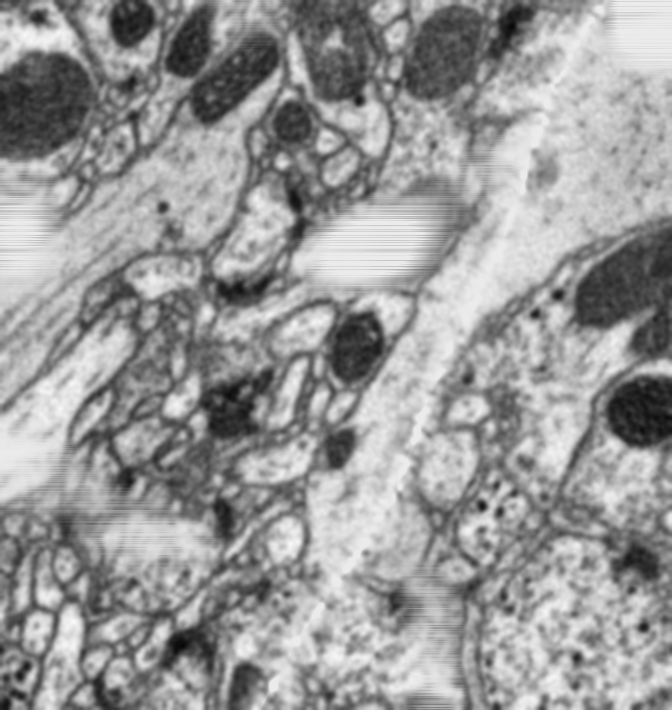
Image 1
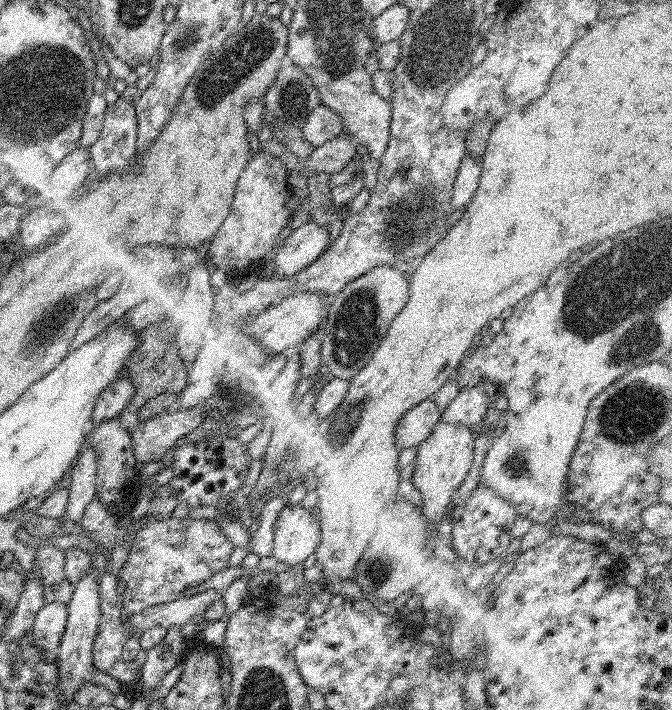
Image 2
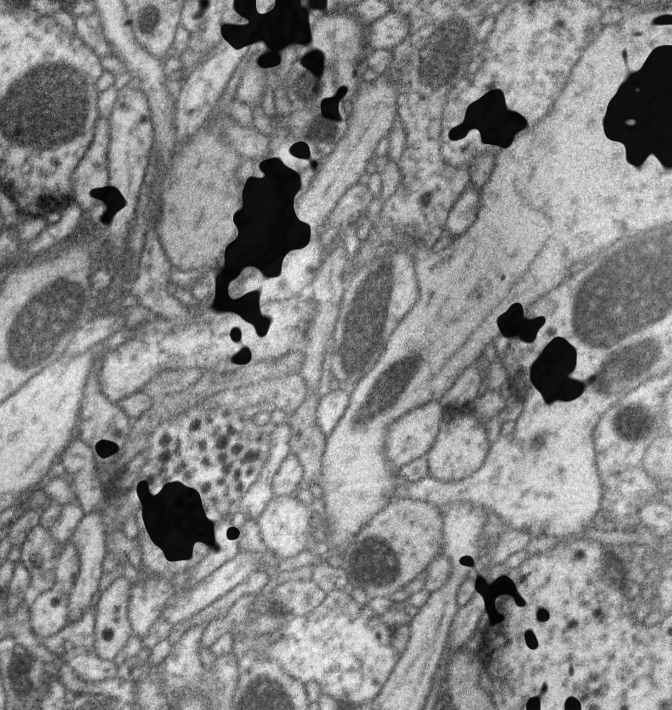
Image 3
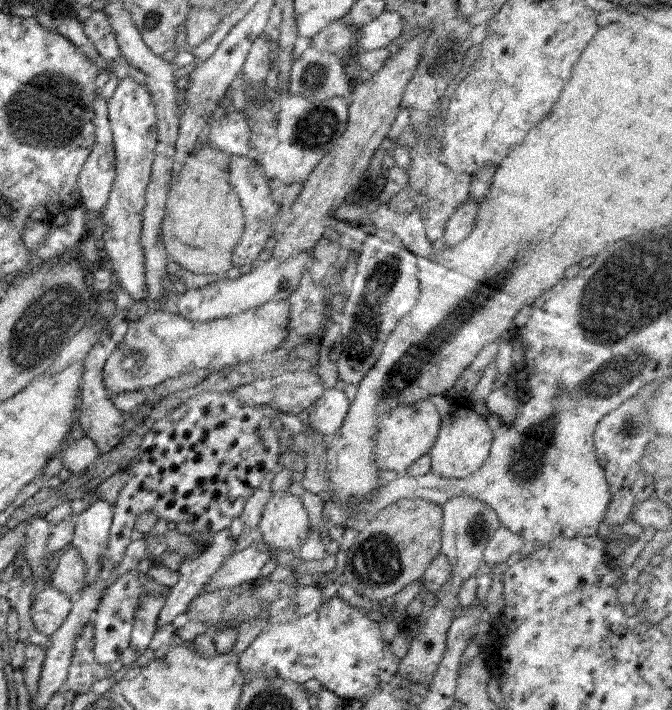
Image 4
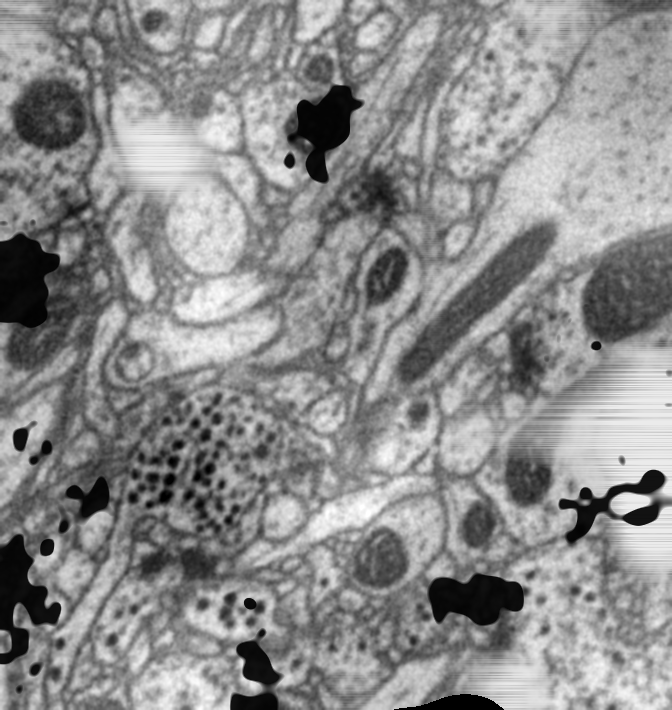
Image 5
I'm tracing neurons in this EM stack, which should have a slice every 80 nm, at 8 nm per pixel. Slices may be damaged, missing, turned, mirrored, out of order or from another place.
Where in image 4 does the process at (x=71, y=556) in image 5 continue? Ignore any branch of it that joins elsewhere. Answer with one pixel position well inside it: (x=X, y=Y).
(x=69, y=577)

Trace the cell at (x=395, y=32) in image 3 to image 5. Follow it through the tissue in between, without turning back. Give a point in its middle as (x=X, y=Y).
(x=380, y=28)

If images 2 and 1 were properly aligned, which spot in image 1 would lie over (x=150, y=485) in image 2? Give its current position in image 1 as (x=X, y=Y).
(x=140, y=487)

